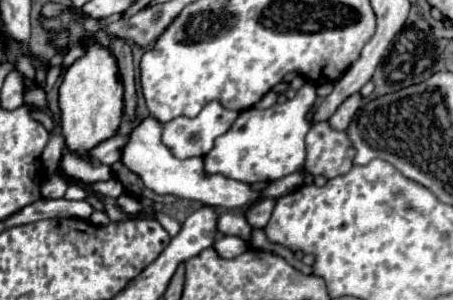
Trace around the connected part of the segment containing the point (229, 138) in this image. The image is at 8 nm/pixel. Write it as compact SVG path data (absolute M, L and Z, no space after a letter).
M304 84L296 98L274 104L266 110L242 110L234 126L216 138L214 148L204 156L204 168L210 174L222 174L226 178L238 180L238 182L270 182L278 180L282 176L288 176L292 172L298 172L304 168L304 136L310 130L310 122L306 118L310 106L314 104L316 88L312 84Z

